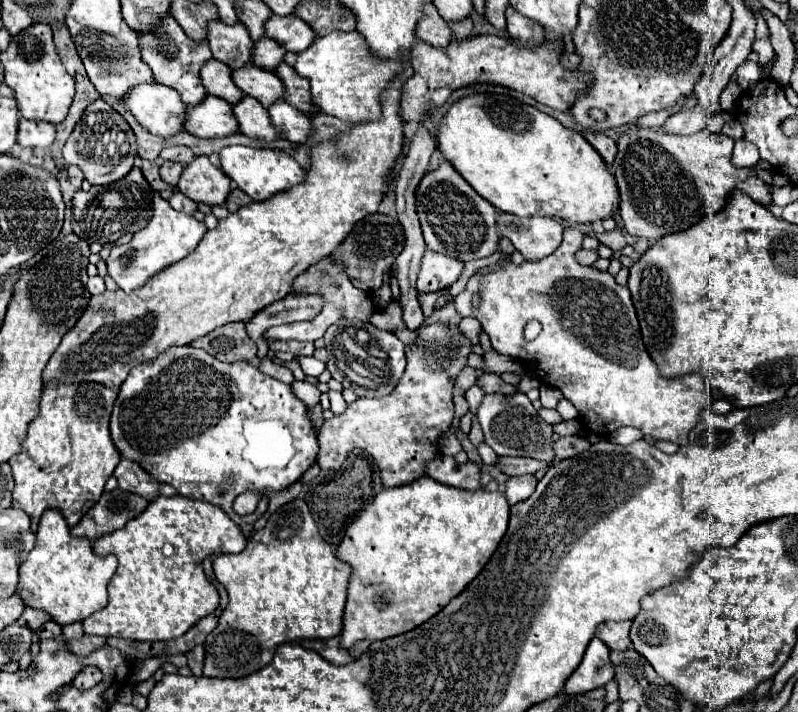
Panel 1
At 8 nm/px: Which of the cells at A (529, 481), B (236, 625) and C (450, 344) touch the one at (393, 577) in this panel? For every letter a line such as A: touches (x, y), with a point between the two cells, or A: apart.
A: touches (507, 499)
B: touches (346, 588)
C: touches (404, 483)

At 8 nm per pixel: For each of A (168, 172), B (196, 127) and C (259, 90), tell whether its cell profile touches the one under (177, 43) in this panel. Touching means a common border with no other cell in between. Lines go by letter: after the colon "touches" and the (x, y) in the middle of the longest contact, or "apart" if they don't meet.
A: apart
B: touches (198, 101)
C: apart

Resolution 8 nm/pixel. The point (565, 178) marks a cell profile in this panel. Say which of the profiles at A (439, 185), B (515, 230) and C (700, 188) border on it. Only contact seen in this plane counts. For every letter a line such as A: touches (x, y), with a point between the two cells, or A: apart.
A: touches (471, 185)
B: touches (533, 214)
C: touches (617, 188)

